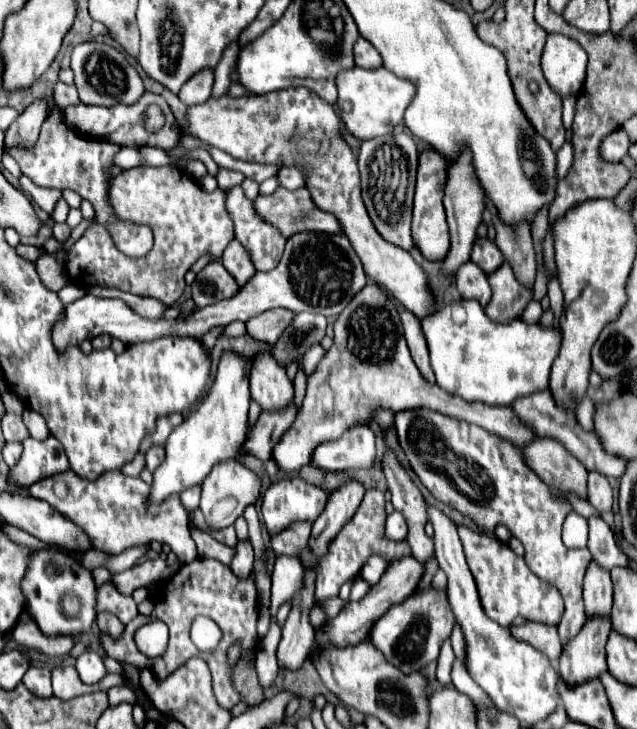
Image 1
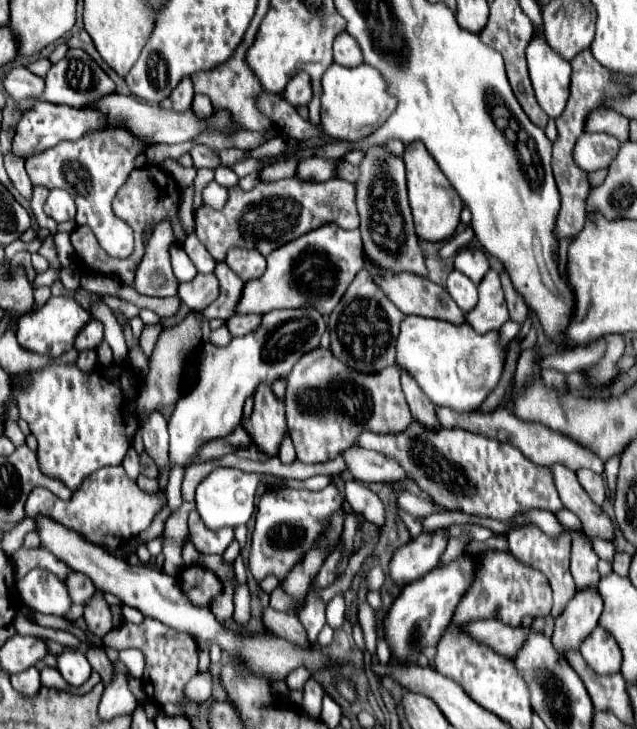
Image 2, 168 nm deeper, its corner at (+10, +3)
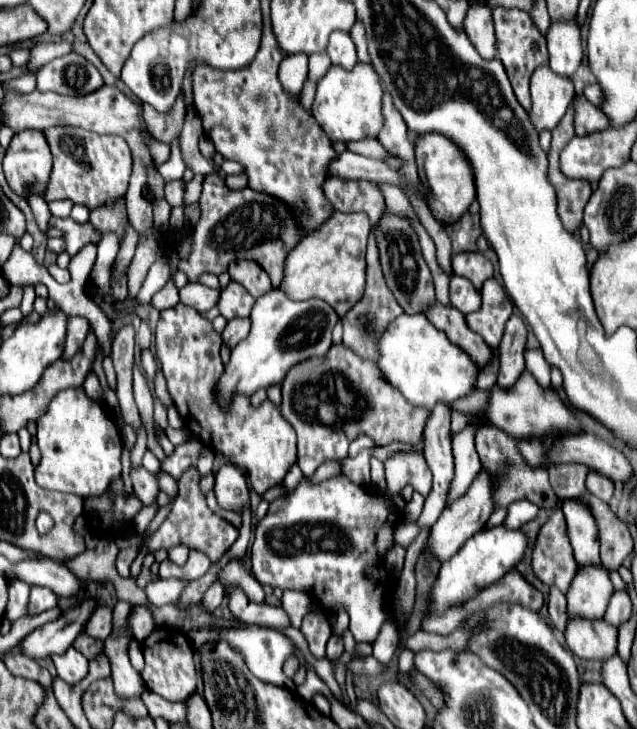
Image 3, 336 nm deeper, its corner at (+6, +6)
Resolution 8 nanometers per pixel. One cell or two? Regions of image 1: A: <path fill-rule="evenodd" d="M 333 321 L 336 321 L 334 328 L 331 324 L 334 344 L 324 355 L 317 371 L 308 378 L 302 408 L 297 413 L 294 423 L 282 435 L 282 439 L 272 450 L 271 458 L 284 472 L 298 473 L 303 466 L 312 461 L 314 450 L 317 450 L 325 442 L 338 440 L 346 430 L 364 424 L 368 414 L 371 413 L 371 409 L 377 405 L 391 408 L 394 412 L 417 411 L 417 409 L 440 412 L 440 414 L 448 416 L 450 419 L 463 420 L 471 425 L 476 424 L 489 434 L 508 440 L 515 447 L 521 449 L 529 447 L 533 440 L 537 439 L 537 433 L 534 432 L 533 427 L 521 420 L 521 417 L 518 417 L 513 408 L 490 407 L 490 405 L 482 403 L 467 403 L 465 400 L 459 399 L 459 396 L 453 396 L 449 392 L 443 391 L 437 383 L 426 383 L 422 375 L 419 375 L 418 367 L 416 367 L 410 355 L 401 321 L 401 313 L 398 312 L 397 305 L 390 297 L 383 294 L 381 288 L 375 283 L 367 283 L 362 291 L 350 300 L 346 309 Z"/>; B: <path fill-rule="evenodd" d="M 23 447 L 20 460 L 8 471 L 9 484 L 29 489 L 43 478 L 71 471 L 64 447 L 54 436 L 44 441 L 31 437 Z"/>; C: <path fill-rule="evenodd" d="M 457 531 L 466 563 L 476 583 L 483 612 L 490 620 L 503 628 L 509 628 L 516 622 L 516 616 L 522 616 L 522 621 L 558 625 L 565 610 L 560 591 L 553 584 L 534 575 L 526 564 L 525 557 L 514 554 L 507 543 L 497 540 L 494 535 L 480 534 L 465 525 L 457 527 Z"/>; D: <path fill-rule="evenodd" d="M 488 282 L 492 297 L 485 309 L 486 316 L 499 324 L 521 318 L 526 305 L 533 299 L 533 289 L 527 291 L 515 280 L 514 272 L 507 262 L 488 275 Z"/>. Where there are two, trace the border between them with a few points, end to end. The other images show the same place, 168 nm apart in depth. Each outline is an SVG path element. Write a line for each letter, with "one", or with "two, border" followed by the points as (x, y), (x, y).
A: one
B: one
C: one
D: one

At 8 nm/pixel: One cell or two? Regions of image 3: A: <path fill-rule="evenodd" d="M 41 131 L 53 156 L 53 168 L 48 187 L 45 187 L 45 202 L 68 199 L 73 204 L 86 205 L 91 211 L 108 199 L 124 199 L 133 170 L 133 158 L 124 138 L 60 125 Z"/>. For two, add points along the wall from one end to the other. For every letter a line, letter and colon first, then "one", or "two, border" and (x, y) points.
A: one

